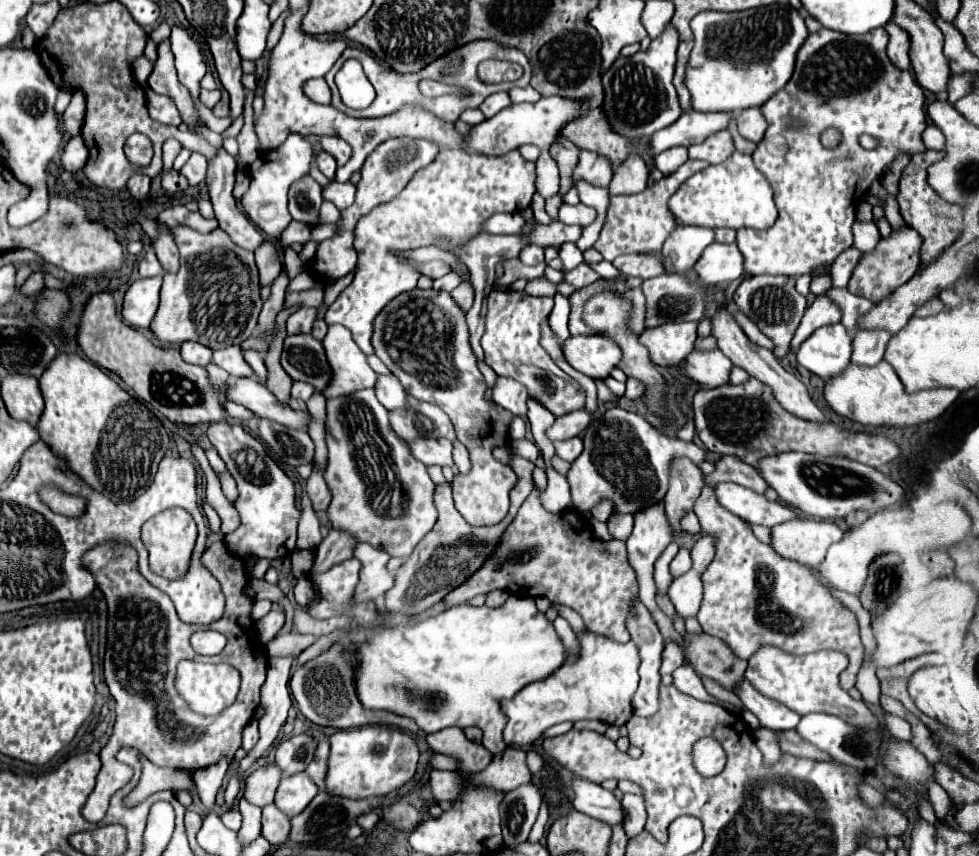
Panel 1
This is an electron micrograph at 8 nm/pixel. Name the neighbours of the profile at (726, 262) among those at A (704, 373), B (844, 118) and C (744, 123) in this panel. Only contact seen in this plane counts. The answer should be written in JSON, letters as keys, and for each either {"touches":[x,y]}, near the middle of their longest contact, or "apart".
{"A":"apart","B":{"touches":[742,256]},"C":"apart"}

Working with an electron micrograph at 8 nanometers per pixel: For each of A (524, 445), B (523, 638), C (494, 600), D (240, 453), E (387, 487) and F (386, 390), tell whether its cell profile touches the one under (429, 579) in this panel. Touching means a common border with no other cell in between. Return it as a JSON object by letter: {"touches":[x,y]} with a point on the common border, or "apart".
{"A":{"touches":[521,457]},"B":{"touches":[402,612]},"C":"apart","D":"apart","E":{"touches":[433,524]},"F":"apart"}

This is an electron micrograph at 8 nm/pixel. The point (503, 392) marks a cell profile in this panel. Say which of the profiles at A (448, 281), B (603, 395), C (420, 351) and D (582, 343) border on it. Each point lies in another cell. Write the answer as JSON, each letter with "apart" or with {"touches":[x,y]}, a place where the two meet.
{"A":"apart","B":"apart","C":{"touches":[503,407]},"D":"apart"}

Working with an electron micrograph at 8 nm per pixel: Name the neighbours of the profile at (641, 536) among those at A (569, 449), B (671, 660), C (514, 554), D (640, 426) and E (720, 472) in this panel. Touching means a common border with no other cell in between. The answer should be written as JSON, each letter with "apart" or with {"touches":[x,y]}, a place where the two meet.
{"A":"apart","B":{"touches":[674,641]},"C":{"touches":[631,567]},"D":{"touches":[647,506]},"E":"apart"}

